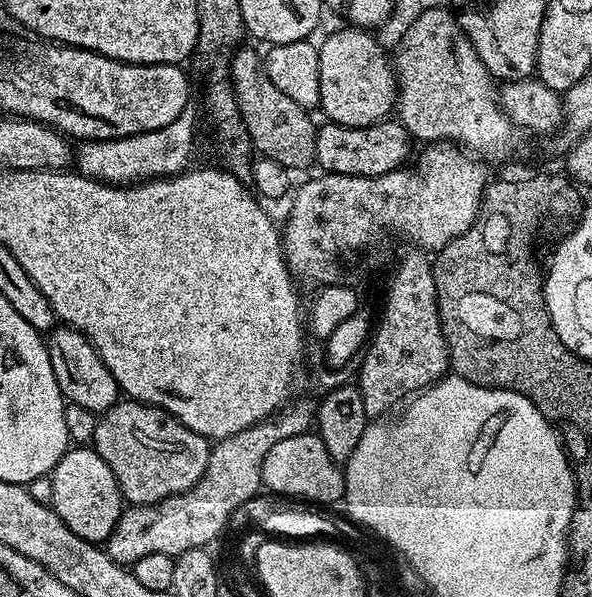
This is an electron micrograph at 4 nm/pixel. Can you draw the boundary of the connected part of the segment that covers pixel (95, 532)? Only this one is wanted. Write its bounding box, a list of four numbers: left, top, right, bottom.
[51,444,123,544]

